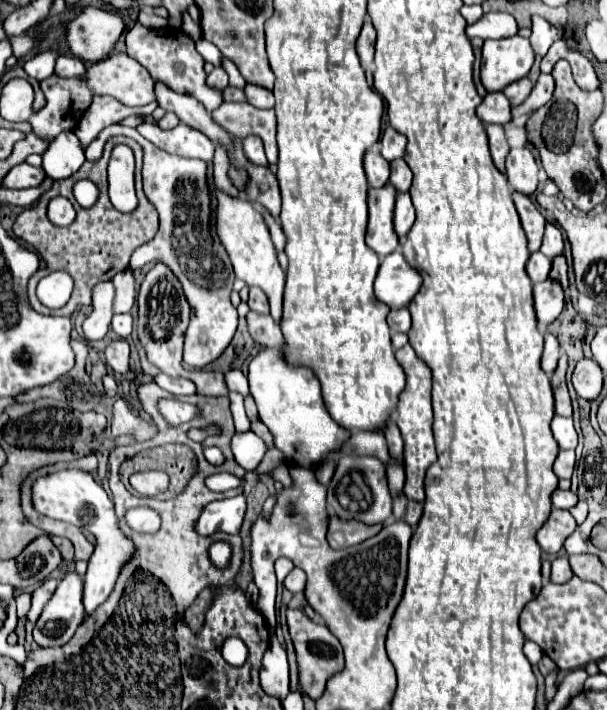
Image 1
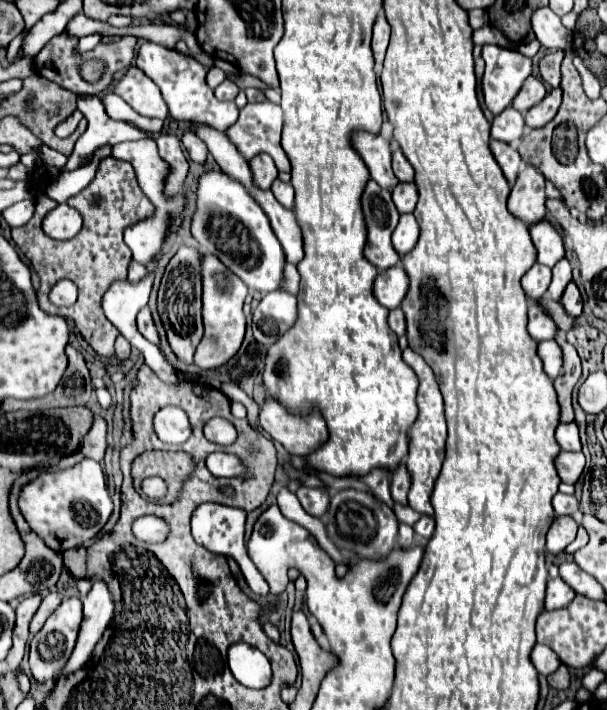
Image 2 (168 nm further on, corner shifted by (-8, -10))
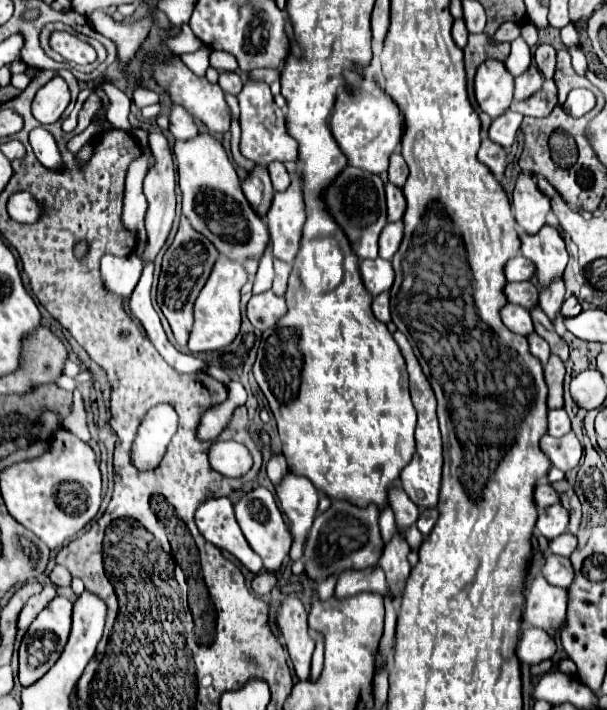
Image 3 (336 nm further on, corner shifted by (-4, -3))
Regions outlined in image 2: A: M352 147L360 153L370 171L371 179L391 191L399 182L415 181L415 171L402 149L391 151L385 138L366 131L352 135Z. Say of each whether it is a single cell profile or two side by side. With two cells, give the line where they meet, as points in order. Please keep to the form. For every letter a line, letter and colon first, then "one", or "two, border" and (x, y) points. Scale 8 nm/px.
A: two, border (392, 151), (390, 154), (390, 164), (395, 177), (399, 181)

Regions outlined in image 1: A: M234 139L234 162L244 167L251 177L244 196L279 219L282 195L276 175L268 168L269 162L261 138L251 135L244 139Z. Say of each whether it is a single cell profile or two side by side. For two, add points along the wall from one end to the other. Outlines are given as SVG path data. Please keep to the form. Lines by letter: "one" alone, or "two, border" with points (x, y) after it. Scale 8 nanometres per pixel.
A: two, border (242, 139), (242, 155), (253, 164), (267, 167)

